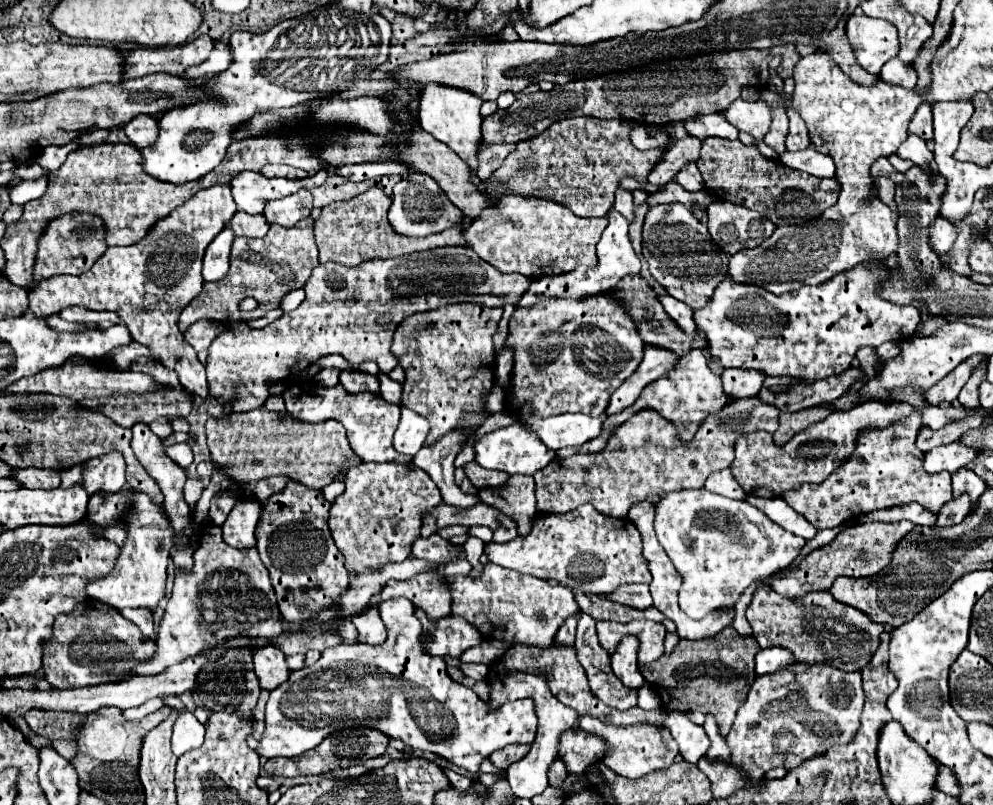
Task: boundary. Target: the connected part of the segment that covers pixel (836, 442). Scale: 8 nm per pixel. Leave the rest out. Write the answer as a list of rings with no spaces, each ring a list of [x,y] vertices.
[[[862,403],[850,411],[834,411],[824,421],[810,425],[796,433],[788,443],[776,445],[772,433],[752,433],[736,441],[736,459],[730,471],[746,495],[758,497],[782,497],[792,489],[800,489],[806,483],[822,483],[850,453],[854,451],[854,437],[866,429],[882,429],[892,421],[898,421],[910,413],[910,405],[884,405],[884,403]]]

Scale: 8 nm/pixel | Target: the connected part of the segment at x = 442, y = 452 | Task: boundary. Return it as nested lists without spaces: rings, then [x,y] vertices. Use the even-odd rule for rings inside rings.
[[[448,433],[446,437],[442,437],[442,441],[436,441],[434,445],[420,449],[412,463],[430,475],[430,479],[438,485],[444,503],[458,505],[458,507],[470,507],[480,501],[478,495],[462,493],[454,481],[454,469],[456,469],[454,457],[458,455],[462,447],[464,443],[458,445],[458,435]]]

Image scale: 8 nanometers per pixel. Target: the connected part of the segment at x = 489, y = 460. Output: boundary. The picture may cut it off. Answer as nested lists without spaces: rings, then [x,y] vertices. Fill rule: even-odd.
[[[512,423],[506,429],[498,429],[494,433],[488,433],[486,437],[482,437],[476,443],[476,457],[474,459],[484,469],[498,469],[508,475],[516,475],[516,473],[534,475],[544,465],[548,465],[554,457],[556,457],[556,453],[552,449],[546,449],[546,445],[542,445],[542,441],[538,441],[538,437],[534,437],[526,429],[522,429],[520,423]]]

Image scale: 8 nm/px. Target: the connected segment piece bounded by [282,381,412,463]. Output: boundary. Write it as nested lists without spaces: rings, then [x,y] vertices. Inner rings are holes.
[[[296,381],[284,395],[286,411],[292,411],[292,417],[304,423],[318,423],[326,419],[336,419],[346,427],[346,435],[350,441],[352,451],[364,461],[374,463],[410,463],[412,457],[400,455],[392,447],[392,435],[398,427],[400,419],[400,405],[388,403],[382,397],[374,397],[372,393],[358,393],[358,397],[350,397],[338,387],[320,387],[314,381]]]

